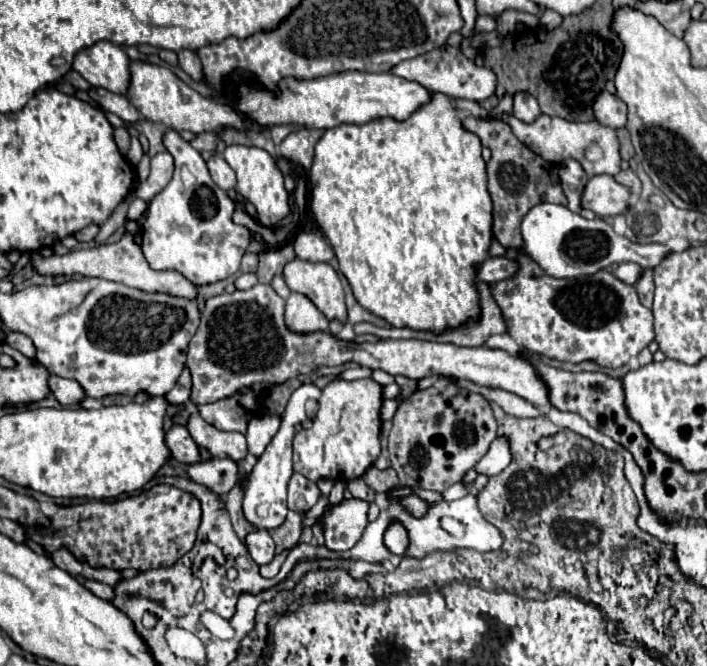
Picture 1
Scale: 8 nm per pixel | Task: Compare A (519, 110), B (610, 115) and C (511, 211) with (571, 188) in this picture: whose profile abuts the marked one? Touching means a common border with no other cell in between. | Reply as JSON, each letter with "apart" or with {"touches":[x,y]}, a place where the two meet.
{"A":"apart","B":"apart","C":{"touches":[561,185]}}

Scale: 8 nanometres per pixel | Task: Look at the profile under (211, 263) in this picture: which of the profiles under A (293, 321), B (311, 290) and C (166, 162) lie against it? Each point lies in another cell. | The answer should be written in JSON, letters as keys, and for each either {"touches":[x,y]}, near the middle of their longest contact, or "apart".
{"A":"apart","B":"apart","C":{"touches":[170,178]}}

